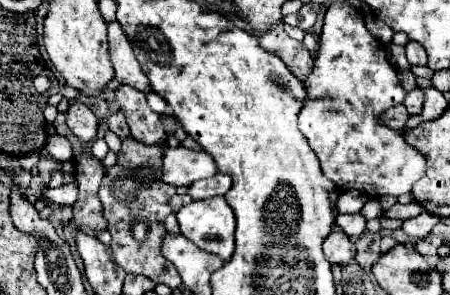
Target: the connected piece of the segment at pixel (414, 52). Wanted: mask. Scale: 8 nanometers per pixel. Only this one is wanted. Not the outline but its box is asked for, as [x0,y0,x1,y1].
[406,41,428,65]

